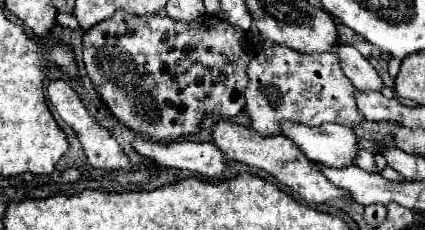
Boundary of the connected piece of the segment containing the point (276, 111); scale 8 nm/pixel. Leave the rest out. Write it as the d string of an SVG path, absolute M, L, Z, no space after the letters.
M272 44L258 52L248 66L250 84L246 88L246 112L252 120L252 130L260 136L280 132L282 120L296 120L302 124L318 126L322 122L338 122L354 126L362 122L356 108L356 88L342 74L336 52L324 52L318 56L294 52L282 44Z

